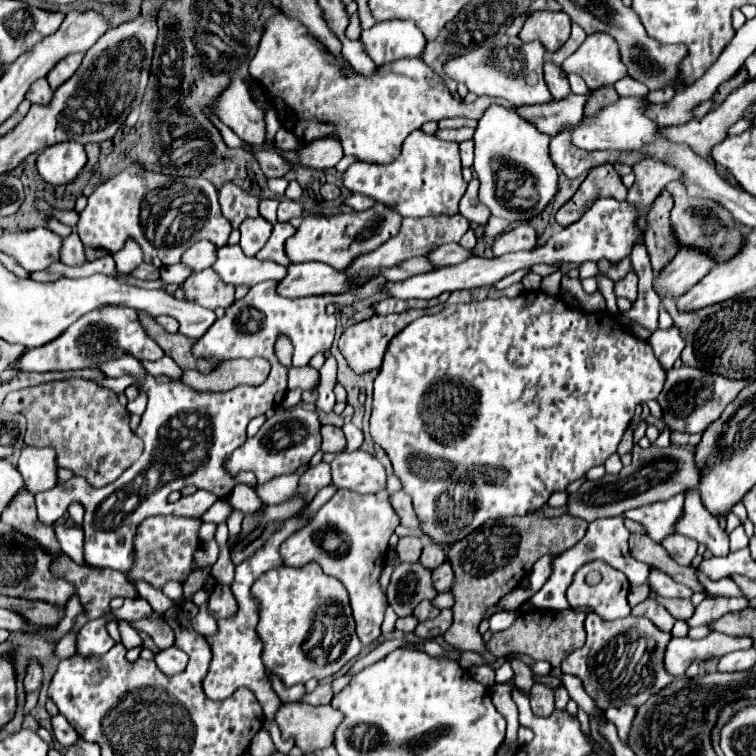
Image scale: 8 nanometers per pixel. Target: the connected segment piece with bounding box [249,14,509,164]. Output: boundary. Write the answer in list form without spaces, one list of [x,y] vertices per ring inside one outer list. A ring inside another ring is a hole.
[[[277,14],[267,22],[259,50],[249,64],[249,74],[269,92],[281,120],[283,110],[291,108],[305,122],[303,142],[337,134],[345,154],[375,164],[393,162],[401,152],[405,138],[429,120],[439,122],[453,116],[479,120],[491,102],[509,106],[497,98],[479,98],[473,104],[455,100],[445,82],[421,58],[403,58],[393,64],[383,64],[371,78],[363,78],[355,70],[351,70],[349,76],[343,76],[341,62],[333,58],[299,20],[283,14]]]

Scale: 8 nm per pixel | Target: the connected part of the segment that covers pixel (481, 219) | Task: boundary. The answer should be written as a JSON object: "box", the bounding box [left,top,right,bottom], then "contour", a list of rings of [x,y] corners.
{"box":[459,176,491,226],"contour":[[[473,176],[473,180],[471,180],[469,186],[467,186],[465,196],[461,198],[459,212],[461,212],[471,224],[477,224],[477,226],[485,226],[487,220],[491,218],[489,208],[479,200],[479,180],[477,180],[475,176]]]}

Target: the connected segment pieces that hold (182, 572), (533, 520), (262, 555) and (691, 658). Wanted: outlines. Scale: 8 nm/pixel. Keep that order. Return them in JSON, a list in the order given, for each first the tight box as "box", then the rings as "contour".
[{"box":[129,516,201,590],"contour":[[[151,516],[145,518],[135,534],[135,550],[133,550],[133,568],[129,570],[129,578],[145,580],[153,588],[161,590],[167,582],[185,584],[189,574],[193,572],[195,552],[201,548],[199,528],[201,518],[183,518],[183,516]]]},{"box":[443,516,589,662],"contour":[[[509,516],[501,520],[487,520],[481,528],[473,530],[469,536],[453,544],[447,552],[447,558],[453,564],[455,582],[453,582],[453,624],[443,634],[443,638],[459,652],[465,650],[477,650],[481,652],[489,662],[495,658],[485,650],[483,638],[479,634],[479,622],[485,616],[485,610],[493,604],[497,604],[499,598],[503,598],[507,592],[517,588],[521,580],[531,570],[531,562],[537,562],[543,554],[549,552],[565,552],[581,536],[585,536],[585,528],[589,526],[587,520],[581,520],[577,516],[559,516],[559,518],[545,518],[545,516]]]},{"box":[203,518,305,722],"contour":[[[297,518],[287,520],[287,522],[283,524],[283,528],[279,528],[279,530],[265,542],[265,546],[263,546],[257,554],[253,554],[251,558],[247,558],[245,562],[241,562],[239,566],[235,566],[235,580],[233,580],[233,584],[231,584],[231,590],[233,590],[233,594],[235,594],[235,598],[237,598],[239,612],[237,612],[237,616],[229,618],[229,620],[219,620],[219,622],[217,622],[217,624],[219,624],[217,636],[213,636],[213,638],[209,636],[209,638],[207,638],[209,644],[211,644],[211,650],[213,650],[213,660],[211,660],[211,666],[209,666],[209,674],[207,674],[205,682],[203,682],[205,694],[207,694],[209,698],[213,698],[213,700],[225,700],[225,698],[231,696],[237,688],[247,686],[249,690],[255,692],[257,700],[259,700],[261,706],[263,706],[265,718],[271,720],[271,722],[275,722],[275,714],[277,714],[277,710],[279,710],[279,706],[281,706],[281,700],[279,700],[279,696],[275,694],[275,690],[271,688],[271,682],[269,682],[269,678],[267,678],[267,670],[265,670],[263,662],[261,662],[261,648],[263,648],[263,644],[261,644],[261,640],[259,640],[257,634],[255,634],[255,626],[257,626],[259,614],[257,614],[257,602],[255,602],[253,596],[251,596],[251,584],[253,584],[263,572],[267,572],[267,570],[277,568],[277,566],[283,564],[283,560],[281,560],[281,556],[279,556],[279,544],[281,544],[289,534],[293,534],[299,526],[303,526],[303,524],[305,524],[305,520],[297,520]]]},{"box":[665,632,753,676],"contour":[[[713,632],[701,640],[691,638],[673,638],[669,642],[669,648],[665,652],[665,668],[673,672],[675,676],[683,676],[683,672],[693,664],[695,660],[711,660],[721,658],[735,650],[751,648],[753,640],[749,636],[727,636],[721,632]]]}]

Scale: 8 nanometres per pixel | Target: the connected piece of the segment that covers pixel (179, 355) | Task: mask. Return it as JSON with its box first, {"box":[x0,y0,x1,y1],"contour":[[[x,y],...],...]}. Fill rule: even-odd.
{"box":[139,312,217,372],"contour":[[[139,312],[139,314],[141,314],[143,328],[163,348],[163,352],[167,356],[171,356],[181,366],[181,370],[185,370],[185,368],[197,368],[201,372],[211,372],[217,366],[217,364],[209,364],[209,360],[201,360],[201,358],[195,358],[191,354],[191,346],[195,344],[195,340],[189,340],[187,336],[183,336],[179,332],[177,334],[169,334],[159,324],[155,324],[151,316],[145,316],[145,312]]]}

